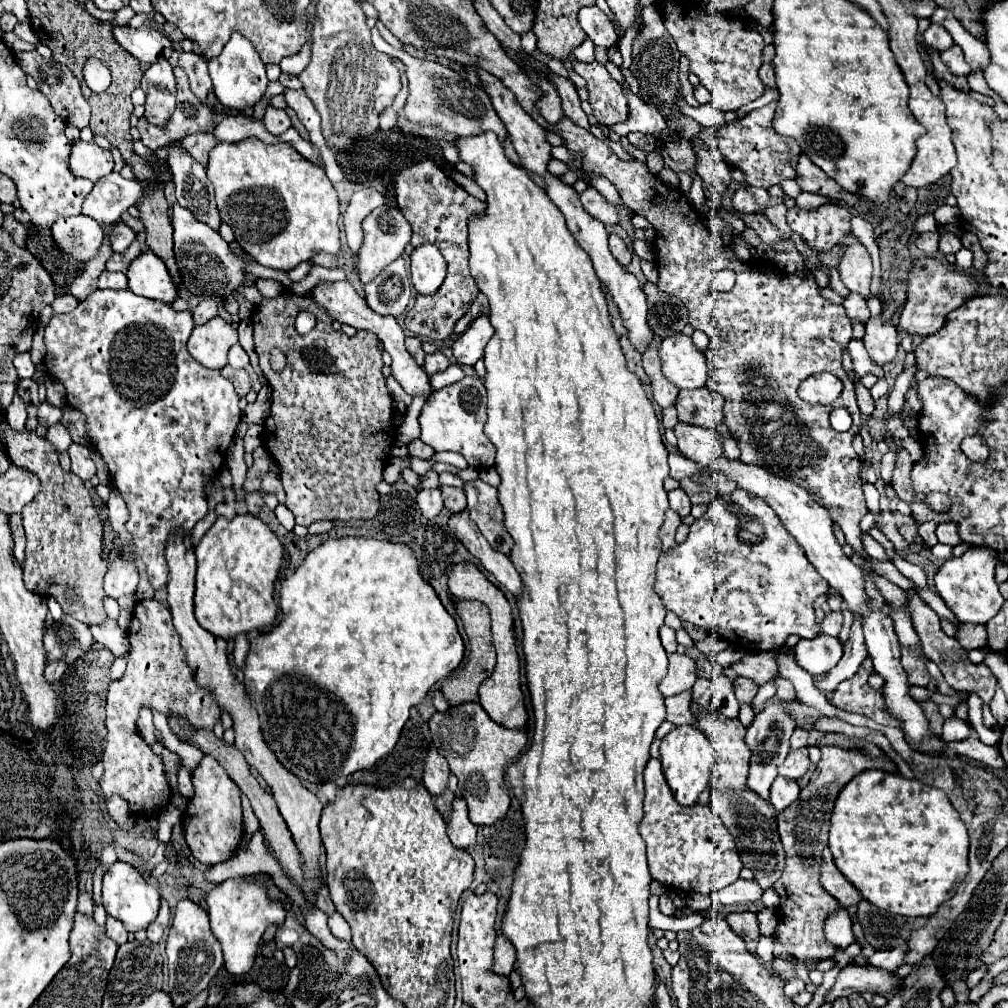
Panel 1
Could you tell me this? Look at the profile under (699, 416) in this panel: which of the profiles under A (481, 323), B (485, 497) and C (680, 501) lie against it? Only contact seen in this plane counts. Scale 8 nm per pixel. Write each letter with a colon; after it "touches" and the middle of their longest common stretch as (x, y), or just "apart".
A: apart
B: apart
C: apart

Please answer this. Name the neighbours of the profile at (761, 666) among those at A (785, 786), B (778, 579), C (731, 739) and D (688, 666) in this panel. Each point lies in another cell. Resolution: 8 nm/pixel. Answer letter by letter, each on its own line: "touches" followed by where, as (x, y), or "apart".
A: apart
B: touches (768, 649)
C: apart
D: apart

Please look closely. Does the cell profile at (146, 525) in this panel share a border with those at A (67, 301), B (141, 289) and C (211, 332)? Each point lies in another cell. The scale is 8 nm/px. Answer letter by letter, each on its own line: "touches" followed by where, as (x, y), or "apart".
A: touches (67, 312)
B: touches (148, 297)
C: touches (194, 357)

